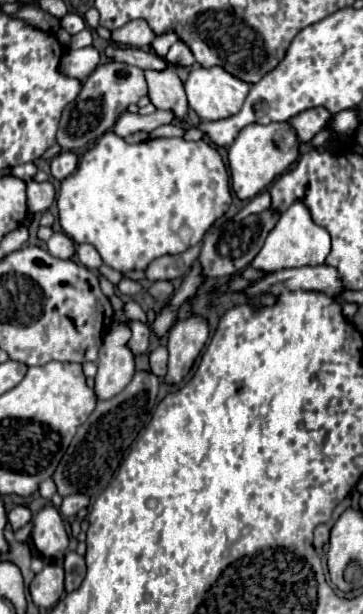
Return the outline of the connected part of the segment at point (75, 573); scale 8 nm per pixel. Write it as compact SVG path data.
M67 552L63 568L65 568L65 592L79 588L79 584L85 578L85 558L79 556L77 552Z

